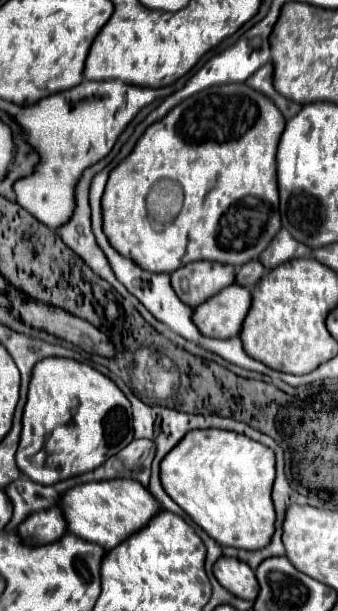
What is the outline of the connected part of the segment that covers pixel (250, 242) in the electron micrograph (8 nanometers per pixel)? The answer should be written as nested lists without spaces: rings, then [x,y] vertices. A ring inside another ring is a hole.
[[[224,84],[224,86],[214,86],[208,90],[202,90],[200,94],[194,94],[192,98],[186,98],[184,102],[180,102],[178,106],[174,106],[162,120],[154,122],[152,126],[146,128],[146,132],[142,134],[142,138],[136,142],[134,150],[110,172],[108,176],[108,184],[104,190],[104,198],[102,198],[102,218],[104,218],[104,234],[108,234],[108,242],[112,242],[112,248],[122,254],[124,258],[132,258],[136,262],[136,266],[140,266],[142,270],[148,272],[174,272],[180,266],[186,266],[190,262],[196,260],[212,260],[212,262],[220,262],[220,264],[230,264],[234,268],[240,268],[242,264],[254,260],[260,256],[260,252],[268,246],[268,242],[276,236],[276,232],[280,230],[280,212],[278,212],[278,186],[276,186],[276,146],[280,140],[280,134],[284,130],[284,118],[278,112],[278,108],[260,92],[248,88],[246,84]],[[162,178],[170,178],[180,182],[180,186],[184,188],[184,218],[174,220],[176,222],[176,230],[164,230],[164,232],[154,232],[148,216],[146,216],[146,194],[150,190],[150,186],[156,180]]]

